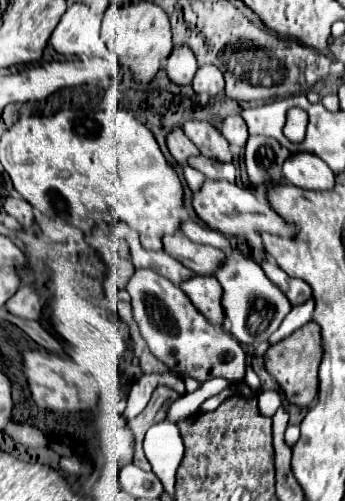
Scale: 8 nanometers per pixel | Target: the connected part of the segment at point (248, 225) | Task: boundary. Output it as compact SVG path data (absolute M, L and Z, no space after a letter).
M206 179L200 187L200 191L196 191L192 195L192 207L196 211L196 215L210 227L216 229L224 235L244 235L246 229L250 231L272 231L278 235L290 235L292 229L288 227L288 223L284 223L264 201L258 201L250 191L240 189L236 183L224 181L224 179Z

